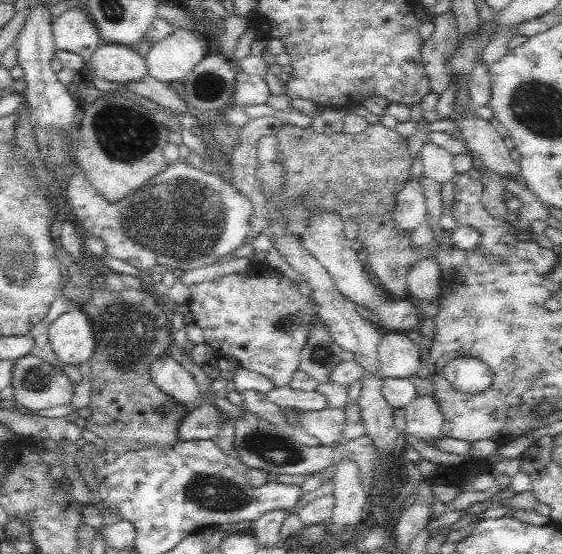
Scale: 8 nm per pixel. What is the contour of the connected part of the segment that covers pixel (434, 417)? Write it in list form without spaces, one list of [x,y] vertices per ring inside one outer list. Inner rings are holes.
[[[417,396],[404,409],[405,433],[431,448],[437,446],[437,440],[441,440],[444,434],[443,413],[436,401],[428,396]]]

